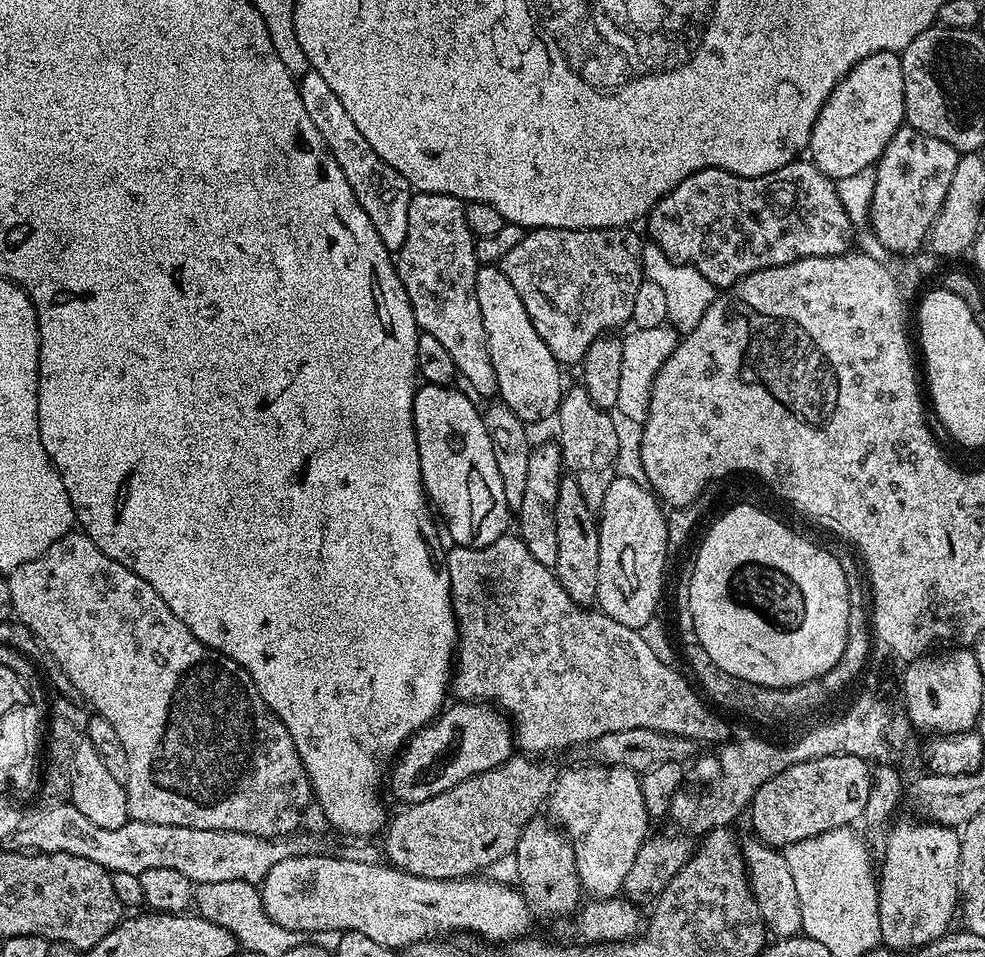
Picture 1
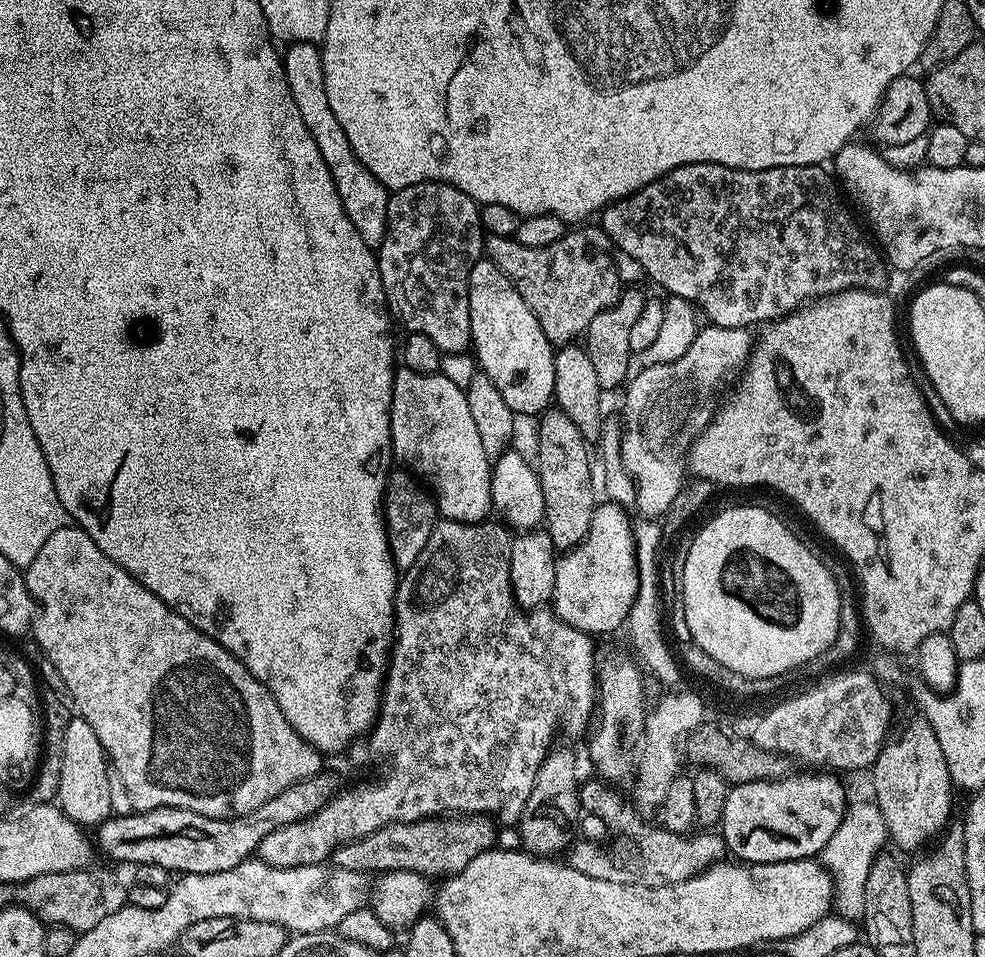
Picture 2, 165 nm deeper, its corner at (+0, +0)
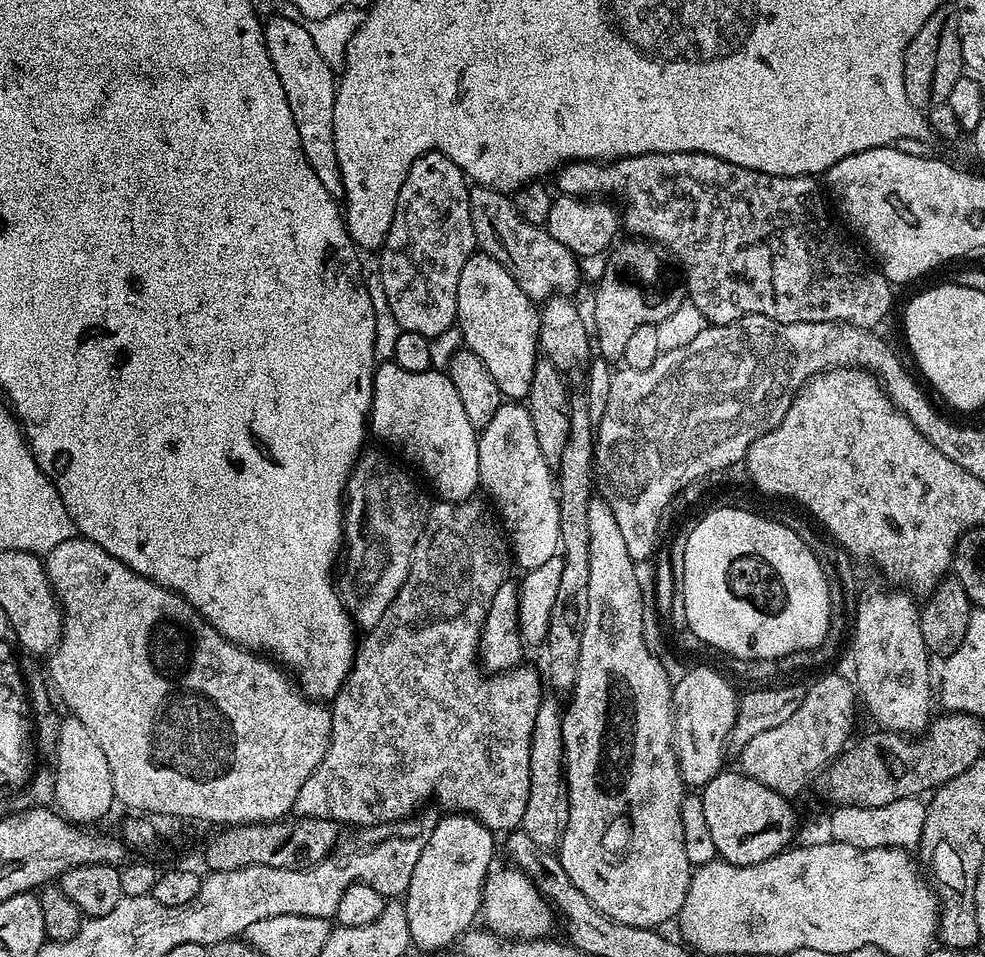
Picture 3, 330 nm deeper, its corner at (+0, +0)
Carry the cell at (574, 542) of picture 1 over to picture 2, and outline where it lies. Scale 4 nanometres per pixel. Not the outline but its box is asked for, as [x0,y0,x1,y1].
[534,406,598,550]

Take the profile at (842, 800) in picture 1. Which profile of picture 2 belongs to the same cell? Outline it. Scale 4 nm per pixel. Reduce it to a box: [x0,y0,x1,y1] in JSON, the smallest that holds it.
[718,770,846,864]

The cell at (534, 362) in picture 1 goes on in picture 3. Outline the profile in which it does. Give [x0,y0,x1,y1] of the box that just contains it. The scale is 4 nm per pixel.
[456,251,540,401]

